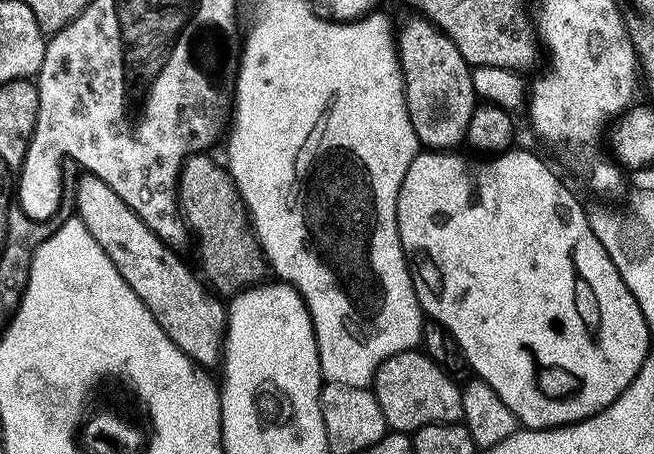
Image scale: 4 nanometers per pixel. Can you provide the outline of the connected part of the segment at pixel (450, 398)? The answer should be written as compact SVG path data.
M413 350L386 358L386 362L378 366L370 388L376 393L378 406L382 406L382 414L389 429L411 434L427 424L455 424L463 421L461 385L451 379L455 380L445 369L435 364L427 352Z

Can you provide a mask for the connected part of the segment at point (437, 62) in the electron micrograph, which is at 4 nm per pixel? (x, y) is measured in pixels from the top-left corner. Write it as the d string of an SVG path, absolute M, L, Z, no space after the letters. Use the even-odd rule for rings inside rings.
M419 14L398 24L394 39L404 79L406 110L421 145L428 150L452 150L457 147L455 144L463 145L470 114L474 114L478 103L472 68L466 58L458 54L458 46L442 29Z

